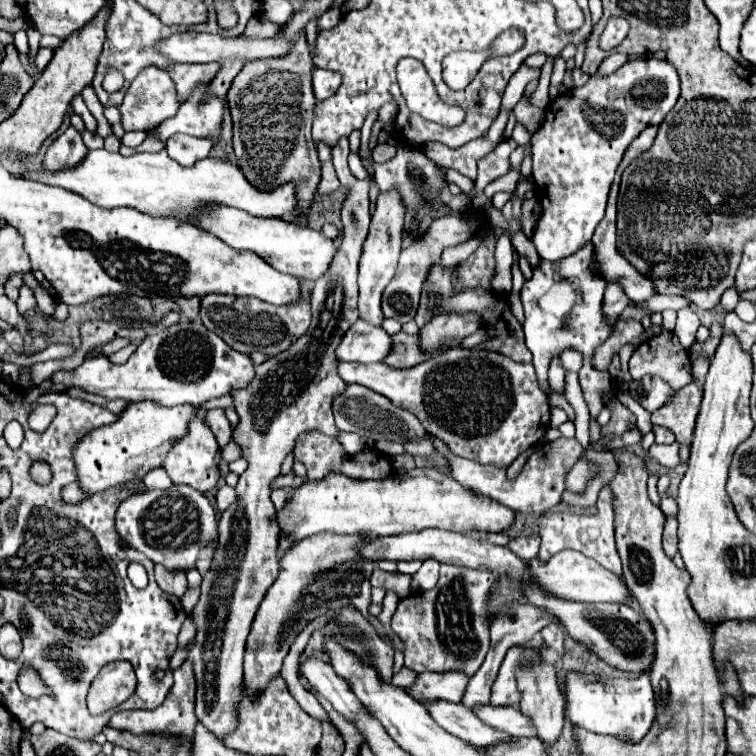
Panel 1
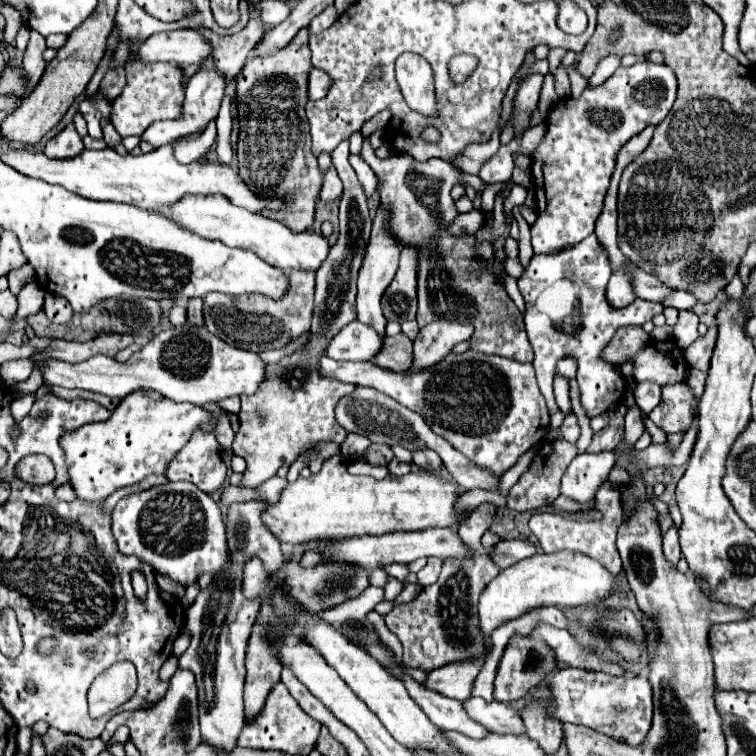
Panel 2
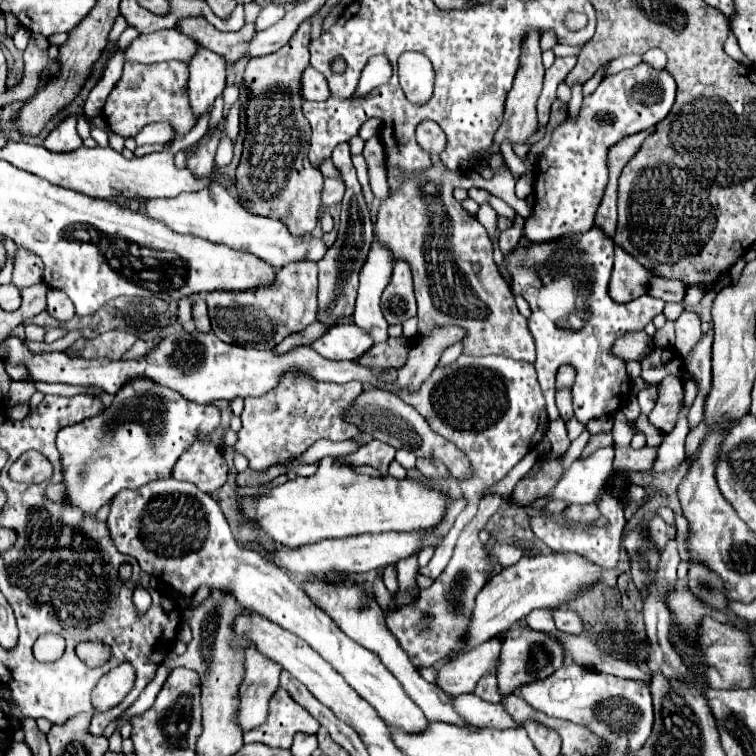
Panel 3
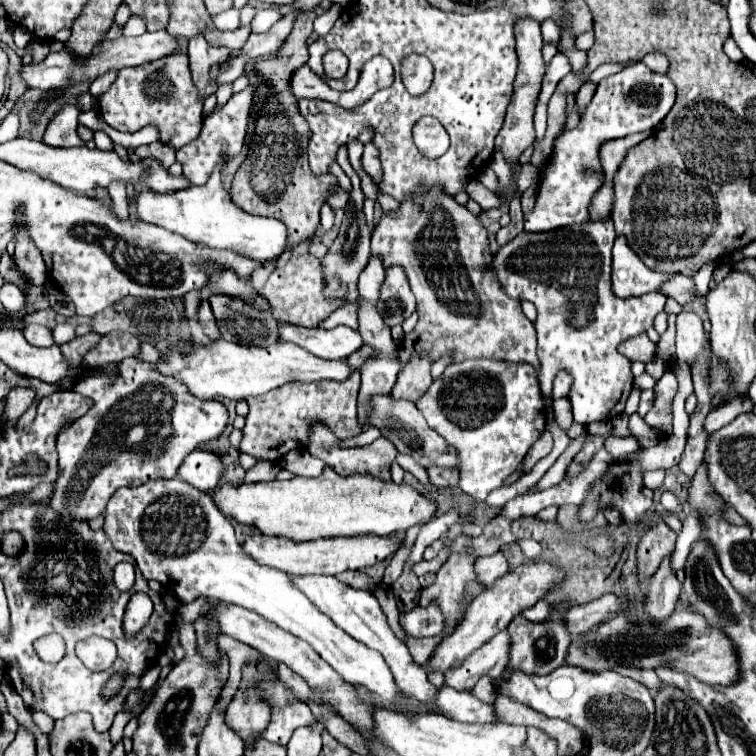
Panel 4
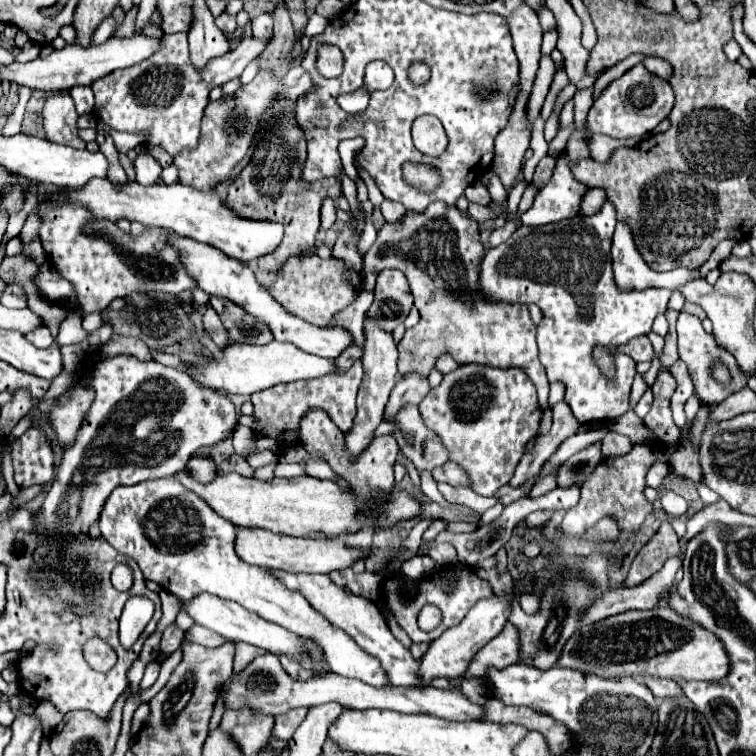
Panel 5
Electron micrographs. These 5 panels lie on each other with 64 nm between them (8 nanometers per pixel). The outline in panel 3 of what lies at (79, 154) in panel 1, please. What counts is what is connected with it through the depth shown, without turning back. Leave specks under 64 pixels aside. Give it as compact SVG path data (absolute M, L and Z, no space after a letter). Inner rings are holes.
M68 116L44 140L44 148L48 148L50 152L72 152L74 148L80 146L82 146L82 138L76 132L76 116Z

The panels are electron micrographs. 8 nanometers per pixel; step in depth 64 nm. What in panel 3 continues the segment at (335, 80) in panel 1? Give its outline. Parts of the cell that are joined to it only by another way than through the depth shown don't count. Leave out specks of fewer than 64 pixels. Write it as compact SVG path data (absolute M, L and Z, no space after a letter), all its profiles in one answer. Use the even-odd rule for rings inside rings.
M308 66L302 74L302 96L304 100L328 100L330 90L326 78L316 72L312 66Z

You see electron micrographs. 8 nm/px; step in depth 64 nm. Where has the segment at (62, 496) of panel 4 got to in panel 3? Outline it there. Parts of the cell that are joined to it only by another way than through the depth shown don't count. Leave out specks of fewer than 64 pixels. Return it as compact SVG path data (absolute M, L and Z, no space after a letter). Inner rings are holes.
M132 380L128 382L116 396L110 408L104 414L88 418L80 424L62 428L58 432L58 450L62 456L62 470L64 470L64 484L66 484L66 502L80 508L86 514L96 514L106 502L116 496L116 492L124 488L140 488L150 480L170 478L172 466L180 458L180 454L198 438L208 436L220 426L220 410L212 404L196 404L184 400L180 394L154 384L152 380Z

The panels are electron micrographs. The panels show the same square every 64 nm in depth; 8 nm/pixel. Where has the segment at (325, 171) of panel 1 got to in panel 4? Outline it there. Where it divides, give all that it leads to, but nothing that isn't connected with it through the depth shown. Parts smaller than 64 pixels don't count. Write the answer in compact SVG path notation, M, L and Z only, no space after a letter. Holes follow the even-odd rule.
M339 187L334 193L332 193L326 200L326 202L333 209L345 208L348 203L348 193Z

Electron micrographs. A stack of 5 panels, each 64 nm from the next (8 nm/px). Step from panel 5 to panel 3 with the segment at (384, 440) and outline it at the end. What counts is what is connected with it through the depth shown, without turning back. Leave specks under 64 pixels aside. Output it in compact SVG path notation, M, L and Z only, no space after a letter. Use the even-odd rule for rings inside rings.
M368 442L366 446L362 446L360 450L344 456L344 458L338 458L338 460L344 460L346 466L350 468L356 468L356 466L372 466L376 470L380 470L384 476L388 474L388 464L394 460L394 448L390 444L384 444L384 442Z

